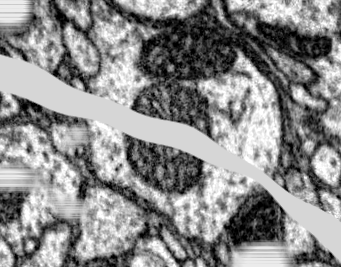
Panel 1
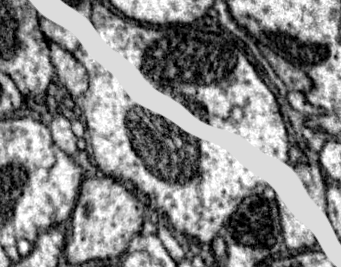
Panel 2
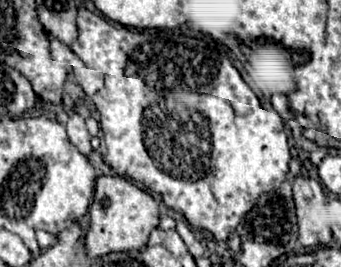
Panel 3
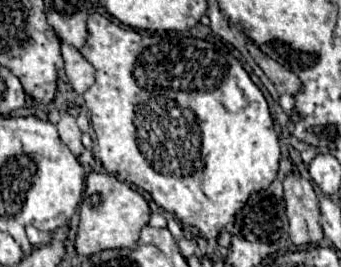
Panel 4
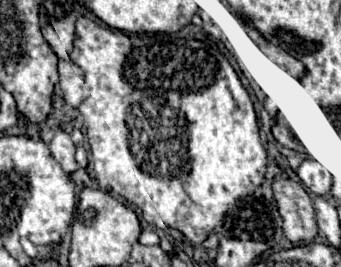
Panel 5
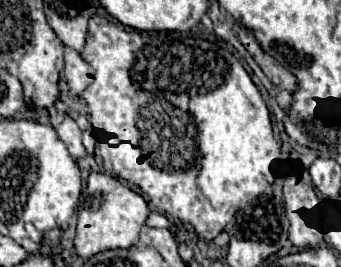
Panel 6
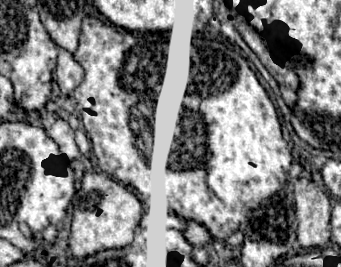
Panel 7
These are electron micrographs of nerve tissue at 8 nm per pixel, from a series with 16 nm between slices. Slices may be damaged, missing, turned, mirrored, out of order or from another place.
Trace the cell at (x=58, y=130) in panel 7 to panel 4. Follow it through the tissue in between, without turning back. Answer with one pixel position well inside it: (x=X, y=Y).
(x=69, y=132)

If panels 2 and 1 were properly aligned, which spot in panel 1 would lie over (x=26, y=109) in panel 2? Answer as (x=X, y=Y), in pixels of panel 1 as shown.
(x=25, y=117)

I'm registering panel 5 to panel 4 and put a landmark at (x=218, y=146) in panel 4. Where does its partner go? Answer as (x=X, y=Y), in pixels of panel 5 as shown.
(x=205, y=150)

